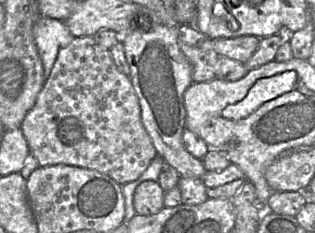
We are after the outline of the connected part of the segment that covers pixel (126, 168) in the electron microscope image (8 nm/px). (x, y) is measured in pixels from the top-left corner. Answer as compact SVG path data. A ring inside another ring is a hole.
M92 36L75 37L70 44L60 49L49 77L46 79L42 90L38 94L34 106L23 119L20 128L27 141L30 152L33 153L40 166L65 164L88 168L111 177L119 185L124 185L138 179L138 177L148 168L151 161L158 155L149 134L142 124L139 101L130 77L117 69L110 50L99 45Z

